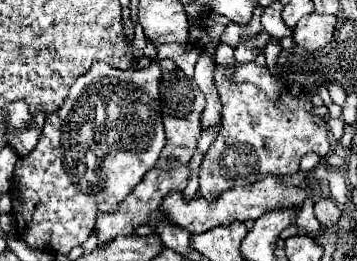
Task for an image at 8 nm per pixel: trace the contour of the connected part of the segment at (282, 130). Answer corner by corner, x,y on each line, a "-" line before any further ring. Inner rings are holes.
246,62
238,66
216,64
214,68
214,84
220,92
224,110
220,134
206,152
200,166
200,192
206,194
206,198
214,198
214,194
220,194
222,190
254,184
266,176
284,176
288,172
296,172
300,158
308,152
316,152
320,156
326,156
330,152
328,126
322,116
316,116
312,112
312,96
306,90
302,90
300,94
292,94
290,88
274,78
266,66
258,66
256,62

